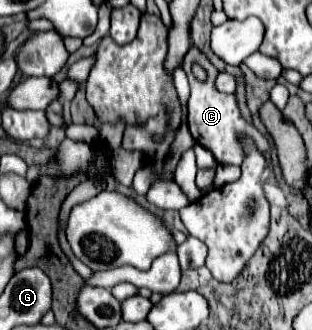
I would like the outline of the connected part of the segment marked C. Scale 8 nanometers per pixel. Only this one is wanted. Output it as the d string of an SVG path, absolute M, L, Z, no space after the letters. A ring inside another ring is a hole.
M190 48L190 52L186 54L184 58L184 72L190 80L190 88L192 88L192 94L190 94L190 100L188 100L188 126L190 126L190 134L194 136L194 140L198 144L202 144L204 148L208 148L214 158L220 162L220 164L234 164L234 166L240 166L242 160L244 160L244 148L240 144L240 136L246 136L250 138L252 142L256 142L258 150L262 150L262 142L268 142L250 122L244 122L244 118L240 116L240 110L236 106L236 98L234 94L222 94L214 88L214 80L216 80L216 68L208 62L208 58L204 54L200 54L198 48ZM192 64L198 64L206 70L206 80L200 82L194 74L192 74Z

